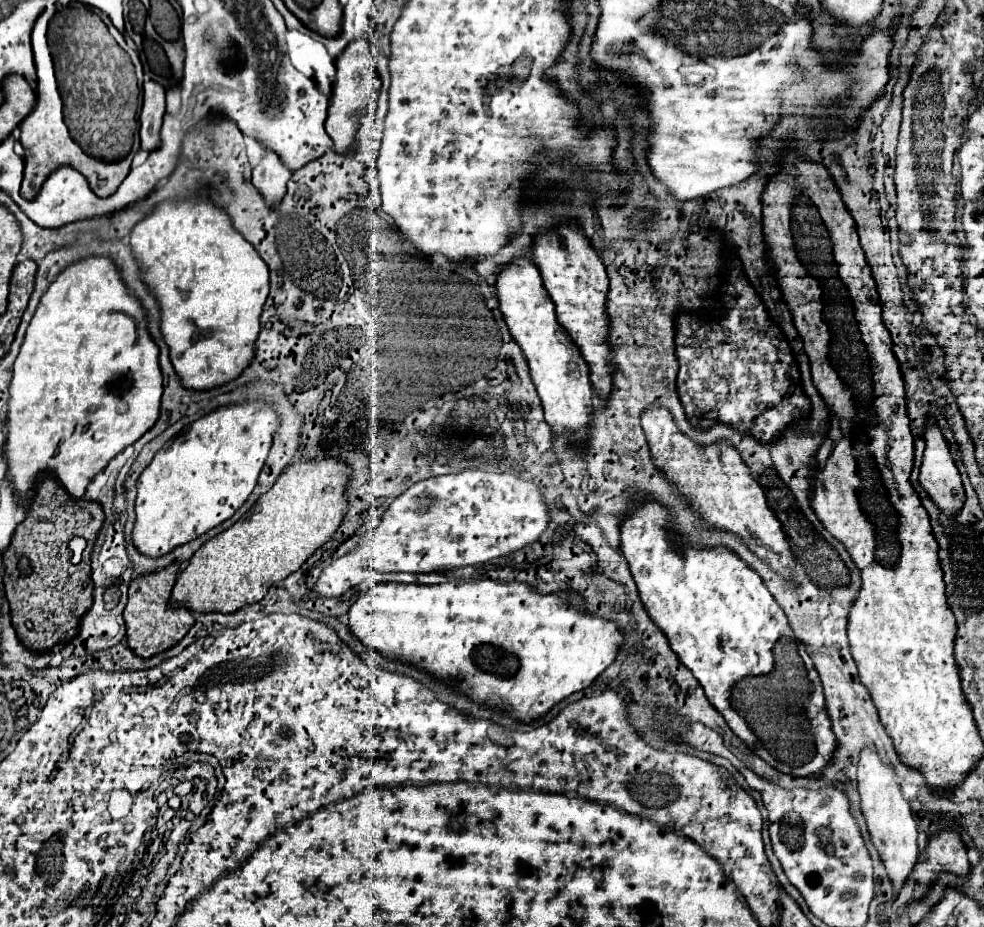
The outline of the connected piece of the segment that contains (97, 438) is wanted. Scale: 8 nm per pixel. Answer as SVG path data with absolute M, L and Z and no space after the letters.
M89 256L77 260L51 282L27 328L25 342L13 366L9 392L7 472L21 502L31 498L37 478L51 472L73 498L81 498L95 474L157 422L163 394L159 346L149 334L147 310L129 292L121 268L113 258Z

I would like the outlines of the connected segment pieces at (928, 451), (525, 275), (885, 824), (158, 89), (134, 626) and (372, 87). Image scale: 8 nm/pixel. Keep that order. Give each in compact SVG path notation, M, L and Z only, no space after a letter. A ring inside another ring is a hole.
M927 418L925 422L925 454L923 454L923 464L921 464L921 474L919 474L919 482L921 486L925 488L925 492L935 500L935 504L945 512L945 514L953 514L953 512L959 512L963 502L965 502L965 490L963 490L963 484L961 484L961 476L959 476L959 470L955 466L955 460L953 460L953 454L951 454L951 448L937 424L935 418Z
M517 256L511 264L499 268L497 274L497 300L499 310L505 318L509 334L523 350L527 366L531 370L531 380L539 392L545 420L553 428L555 434L573 432L579 440L587 436L587 422L591 420L591 380L589 366L581 358L579 348L569 338L565 328L557 322L555 304L549 298L549 292L543 286L539 268L527 258ZM569 362L577 364L579 376L569 376Z
M863 748L859 756L859 796L861 796L861 812L867 820L867 828L871 834L871 840L875 848L881 854L881 860L887 868L889 878L893 880L895 892L901 890L901 884L905 882L905 876L913 870L913 864L917 862L917 822L911 812L909 802L901 794L901 786L895 780L895 768L885 764L877 750Z
M145 82L143 84L143 108L139 116L139 136L143 150L155 150L159 144L159 130L161 120L165 114L165 88L159 82Z
M173 562L163 570L141 574L133 578L129 586L129 602L125 606L125 624L127 624L127 644L133 648L133 652L139 652L139 656L149 658L153 654L159 654L173 644L177 644L187 630L193 626L195 618L185 606L169 606L171 600L171 590L175 586L175 578L179 574L181 562Z
M355 38L347 44L347 48L341 52L341 56L335 60L335 82L331 90L329 100L329 116L325 122L325 130L331 136L337 152L347 152L353 144L355 132L359 128L361 116L367 112L367 106L371 100L375 100L377 90L381 86L381 78L377 72L377 62L371 54L369 40Z

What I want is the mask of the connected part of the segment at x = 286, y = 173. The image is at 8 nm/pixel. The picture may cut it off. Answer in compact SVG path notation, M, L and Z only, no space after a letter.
M263 148L263 150L265 150L263 158L253 168L253 184L269 200L269 206L275 206L283 198L287 190L285 184L293 172L285 166L281 156L277 156L273 150L269 148Z

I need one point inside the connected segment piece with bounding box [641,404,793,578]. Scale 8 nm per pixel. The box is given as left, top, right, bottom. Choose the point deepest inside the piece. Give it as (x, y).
(718, 483)

